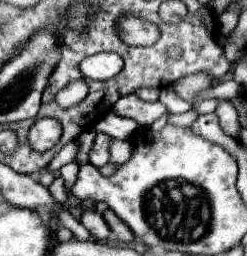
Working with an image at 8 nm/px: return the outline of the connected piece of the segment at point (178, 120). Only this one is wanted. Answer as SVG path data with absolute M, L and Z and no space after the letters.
M188 110L188 112L184 112L184 114L174 114L174 116L168 116L168 124L172 124L172 126L180 126L180 128L186 128L186 126L190 126L194 120L196 120L196 112L194 110Z

